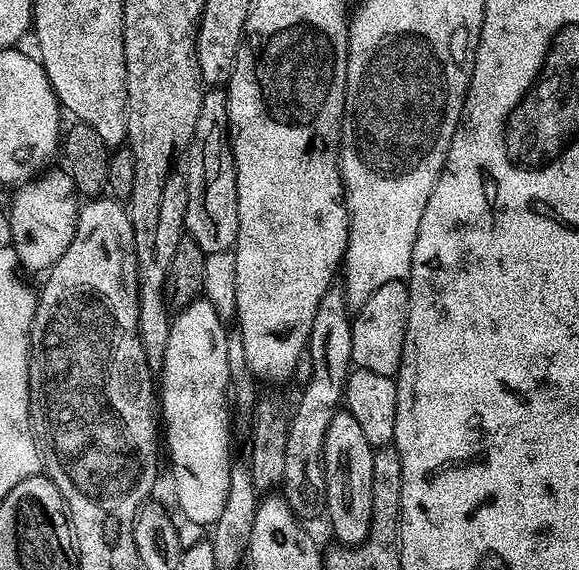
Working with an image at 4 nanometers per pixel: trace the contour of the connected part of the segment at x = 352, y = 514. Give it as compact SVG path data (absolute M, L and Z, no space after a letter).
M339 411L328 423L320 454L320 469L326 472L326 513L337 544L342 547L361 545L370 533L372 519L372 463L374 449L364 439L360 423L348 411Z

